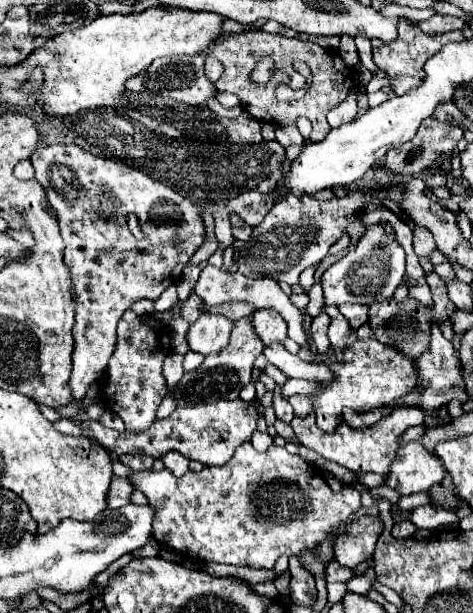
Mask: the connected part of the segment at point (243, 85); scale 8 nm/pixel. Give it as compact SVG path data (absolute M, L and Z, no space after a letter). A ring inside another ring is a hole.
M246 31L238 35L226 35L220 43L212 47L210 53L220 60L224 67L224 73L220 81L215 82L218 92L230 92L238 96L240 103L246 107L246 111L264 123L272 125L294 125L298 117L308 117L312 123L312 141L322 141L330 133L330 125L326 123L326 113L338 103L346 99L350 89L358 85L358 77L352 69L344 65L344 61L334 53L334 51L324 51L318 43L314 41L298 41L298 39L288 39L282 35L272 35L266 31ZM270 55L274 59L274 75L266 85L258 85L252 81L252 71L256 63L264 57ZM294 61L304 61L310 71L312 71L312 83L304 99L300 101L290 101L290 103L280 103L274 97L274 89L278 85L278 79L284 79L286 69L292 69Z

